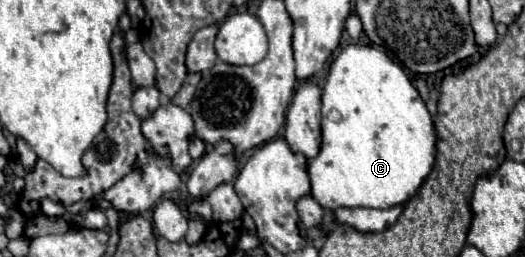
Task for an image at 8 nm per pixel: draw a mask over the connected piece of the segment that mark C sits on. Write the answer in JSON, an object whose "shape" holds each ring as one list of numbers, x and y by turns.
{"shape":[[347,45,331,63,321,109,321,149,309,159,311,197,323,209,387,209,411,199,435,163,431,115,403,67,374,45]]}

